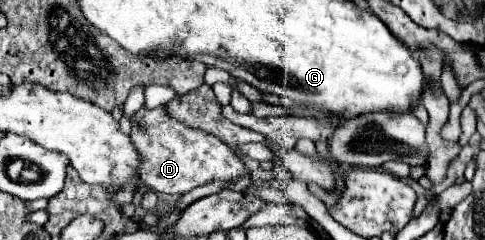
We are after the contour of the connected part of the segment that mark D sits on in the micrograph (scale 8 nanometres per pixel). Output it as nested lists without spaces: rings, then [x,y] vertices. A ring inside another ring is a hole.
[[[163,106],[155,110],[141,108],[135,114],[131,140],[141,156],[141,166],[139,166],[141,184],[155,192],[185,194],[197,186],[205,186],[215,180],[221,182],[237,182],[241,178],[253,180],[251,170],[245,166],[245,162],[235,154],[231,146],[227,146],[217,136],[211,136],[201,130],[193,130],[169,118]]]

